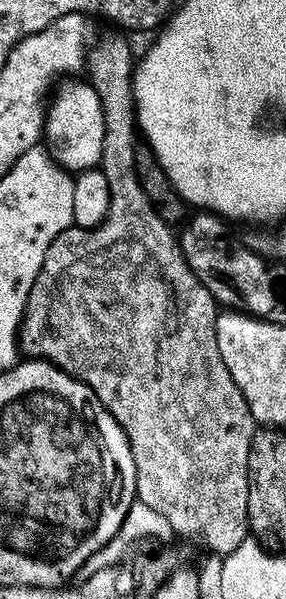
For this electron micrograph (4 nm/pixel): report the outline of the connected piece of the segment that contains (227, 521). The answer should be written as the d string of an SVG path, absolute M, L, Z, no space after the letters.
M108 37L91 46L86 53L86 69L92 72L90 84L92 90L98 95L102 115L104 116L104 138L102 139L102 155L100 156L99 168L106 175L106 183L110 186L110 211L106 211L106 219L102 219L100 225L92 229L71 228L62 231L54 243L46 251L42 259L42 267L34 279L34 287L30 287L30 295L26 299L24 317L20 321L18 334L18 345L24 349L29 358L49 361L63 373L69 373L74 379L78 379L110 411L110 415L122 427L126 439L130 443L130 451L134 459L134 471L136 472L136 495L135 500L139 504L158 511L170 523L173 534L181 533L184 537L193 537L205 545L209 554L226 554L234 551L238 543L242 543L250 536L248 527L248 456L250 455L250 443L252 435L258 426L252 420L252 412L242 395L238 391L238 383L226 371L226 363L222 363L222 351L218 351L218 335L216 334L216 319L218 316L218 302L212 298L210 291L202 287L198 275L190 271L186 259L180 250L180 242L177 234L173 232L168 224L156 214L156 209L146 199L146 191L142 191L142 183L136 174L134 167L134 155L138 144L138 126L136 124L136 98L132 96L132 75L134 72L134 56L128 41L124 37Z

